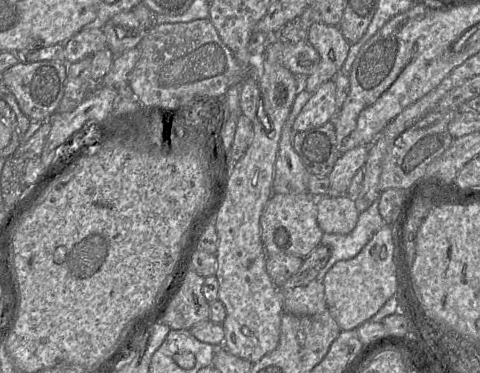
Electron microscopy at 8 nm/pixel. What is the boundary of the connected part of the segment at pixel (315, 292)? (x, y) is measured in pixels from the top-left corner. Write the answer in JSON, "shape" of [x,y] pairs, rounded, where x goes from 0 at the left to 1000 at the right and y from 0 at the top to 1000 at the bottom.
{"shape":[[[658,748],[638,767],[590,783],[596,836],[623,847],[648,847],[681,831],[673,753]]]}

